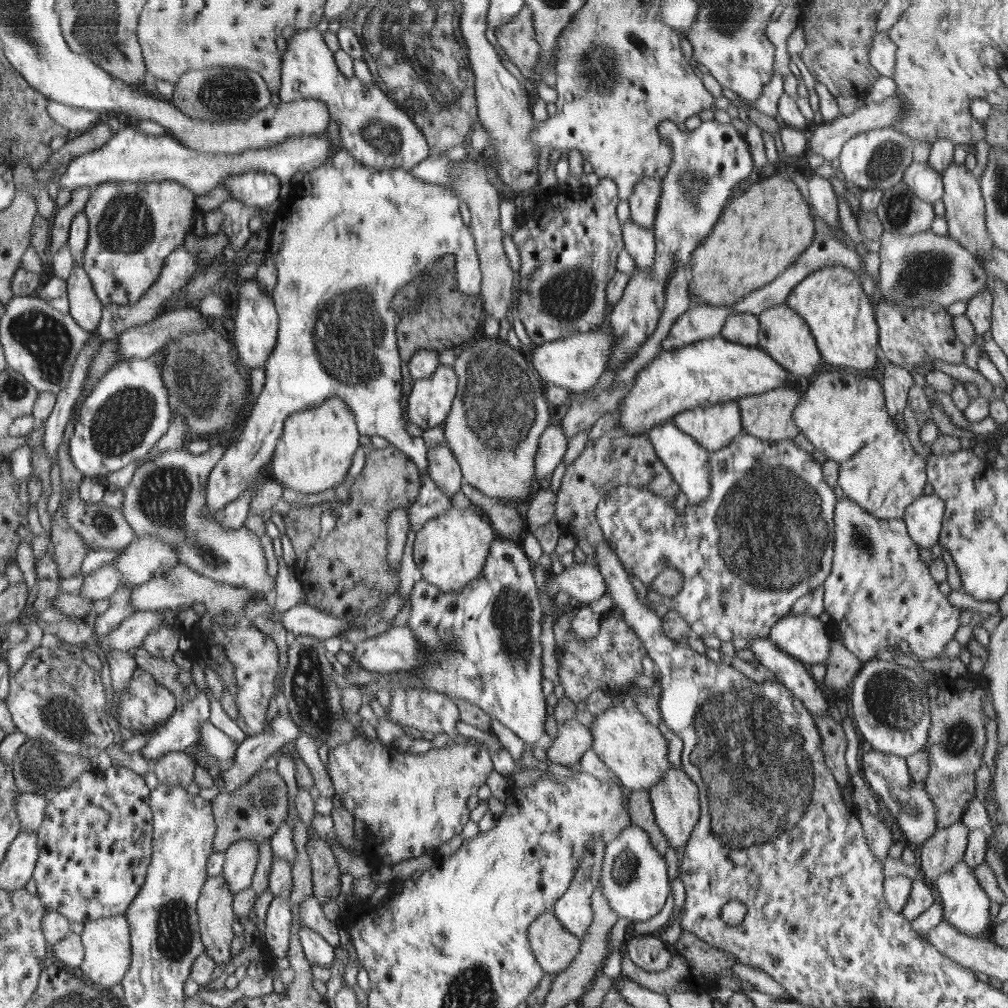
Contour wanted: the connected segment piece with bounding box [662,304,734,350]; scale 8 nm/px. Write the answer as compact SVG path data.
M702 304L696 308L689 308L686 312L682 313L672 325L668 336L662 341L662 350L674 350L674 348L680 348L686 344L702 339L721 336L726 317L730 314L734 314L734 312L732 312L732 308L729 307L716 307Z

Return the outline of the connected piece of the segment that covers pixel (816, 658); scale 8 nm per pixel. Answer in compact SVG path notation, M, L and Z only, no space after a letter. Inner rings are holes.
M791 612L781 620L769 632L769 638L777 645L782 652L790 657L799 660L805 666L822 664L826 662L830 654L832 638L826 632L825 624L818 617L808 614L792 615Z

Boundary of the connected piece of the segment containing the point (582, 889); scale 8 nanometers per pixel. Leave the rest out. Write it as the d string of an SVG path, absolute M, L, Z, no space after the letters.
M596 840L586 848L584 859L577 868L569 890L552 908L564 927L577 937L586 936L594 920L592 896L601 878L606 844Z

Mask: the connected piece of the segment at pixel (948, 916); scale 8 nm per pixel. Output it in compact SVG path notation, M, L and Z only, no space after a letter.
M964 860L952 865L950 869L946 869L946 872L940 874L934 880L933 888L943 903L943 920L948 921L960 932L968 936L980 936L982 932L988 930L991 923L989 918L991 900L980 886L976 875L972 873L972 869Z

